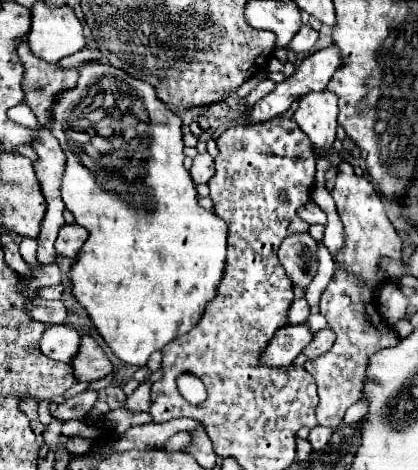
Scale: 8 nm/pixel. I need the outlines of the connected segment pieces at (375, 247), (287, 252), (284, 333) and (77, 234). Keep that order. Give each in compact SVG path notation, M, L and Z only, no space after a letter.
M342 161L338 165L338 175L336 175L336 185L332 189L332 197L336 201L336 209L344 223L344 231L346 231L346 245L338 253L338 261L342 265L346 265L348 269L352 269L352 273L358 273L364 281L368 281L368 285L376 287L378 281L382 279L382 277L376 277L376 273L378 273L376 263L380 261L380 257L392 257L392 259L402 257L400 255L402 241L400 241L396 229L392 227L390 219L386 217L382 199L368 179L358 177L354 173L354 169L348 161Z
M310 233L290 235L282 241L278 259L290 281L306 289L318 271L318 241Z
M306 323L286 325L276 331L272 341L264 347L264 353L260 353L260 365L288 367L310 341L312 333Z
M64 225L56 239L56 251L62 257L76 257L82 249L84 241L88 239L88 231L80 225Z

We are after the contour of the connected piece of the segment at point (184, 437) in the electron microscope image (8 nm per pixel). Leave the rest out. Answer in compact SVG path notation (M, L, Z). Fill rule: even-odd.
M180 431L180 433L176 433L174 437L170 437L166 443L164 443L164 449L168 451L168 453L184 453L186 451L186 447L190 447L192 445L192 433L190 431Z

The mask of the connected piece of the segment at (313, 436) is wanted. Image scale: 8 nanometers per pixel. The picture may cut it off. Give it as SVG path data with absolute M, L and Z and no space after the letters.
M314 427L314 429L310 429L310 437L308 437L308 441L310 441L310 445L312 445L312 449L314 451L320 451L320 449L324 449L326 447L326 443L330 441L330 435L332 435L332 429L328 429L328 427Z

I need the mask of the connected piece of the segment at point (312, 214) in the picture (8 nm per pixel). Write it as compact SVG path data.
M308 201L308 205L302 205L300 209L298 209L298 215L300 215L300 219L302 221L308 221L310 225L316 225L316 223L320 223L320 225L326 225L326 213L314 203L314 201Z

